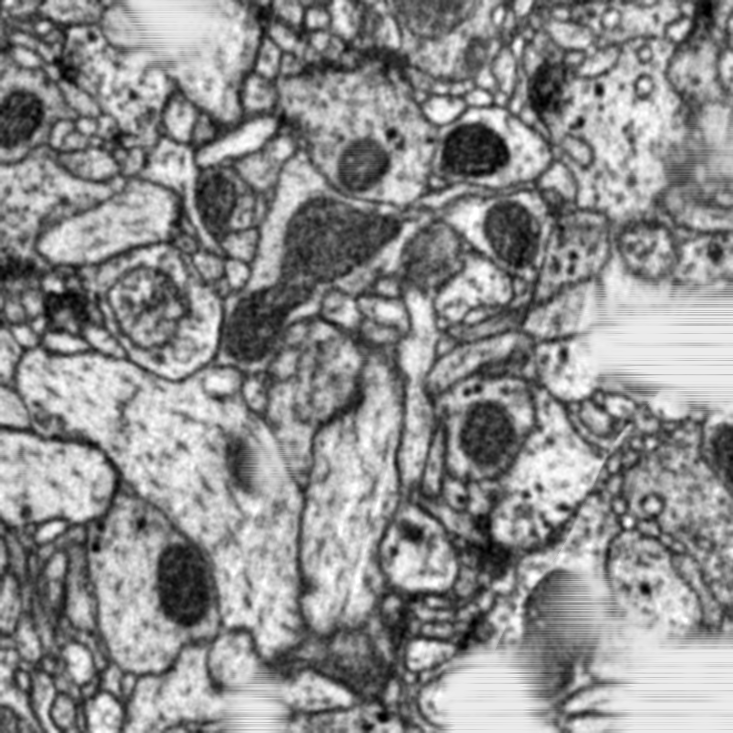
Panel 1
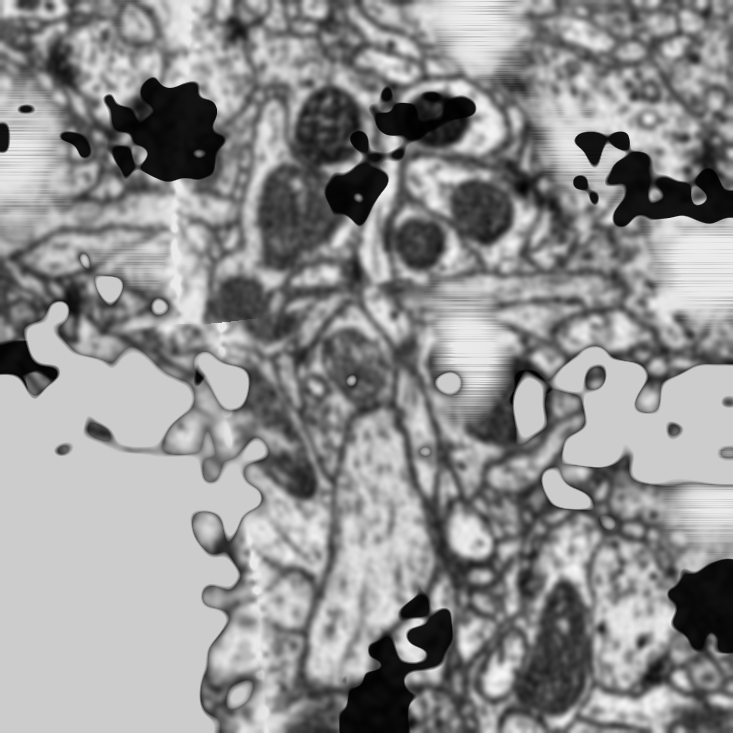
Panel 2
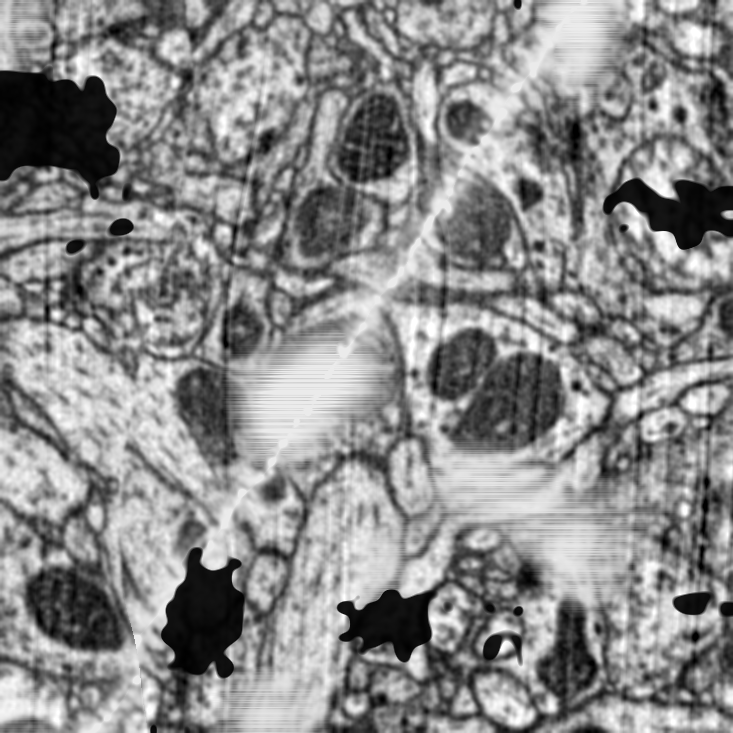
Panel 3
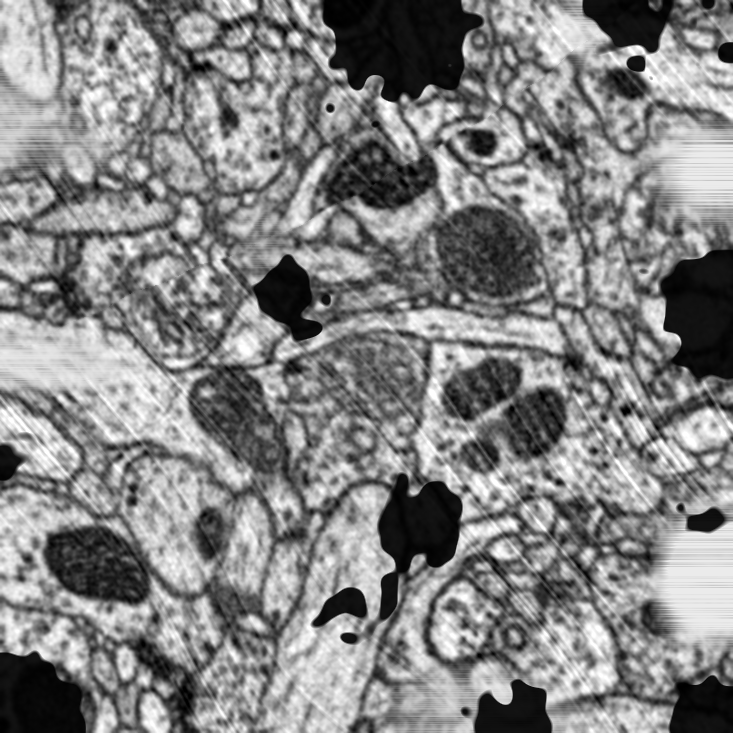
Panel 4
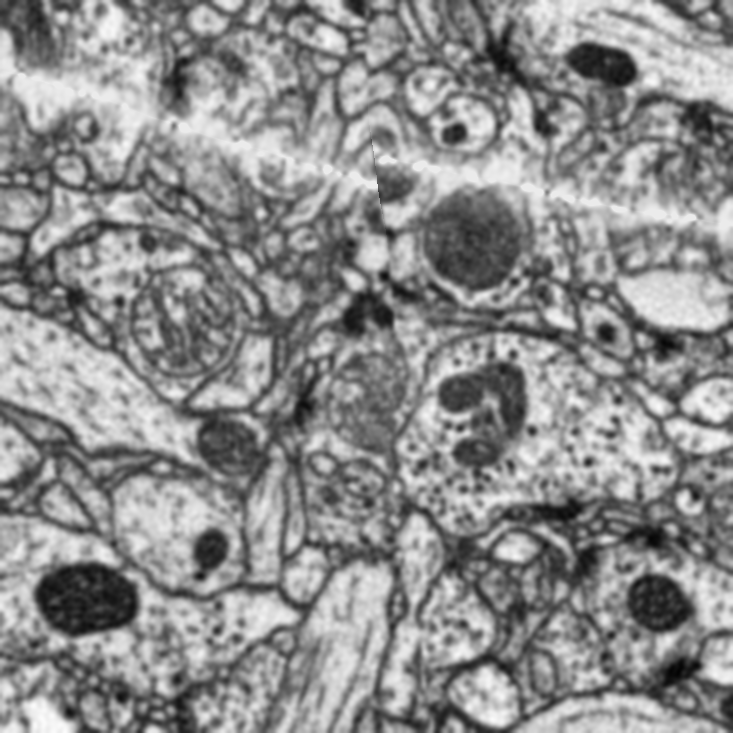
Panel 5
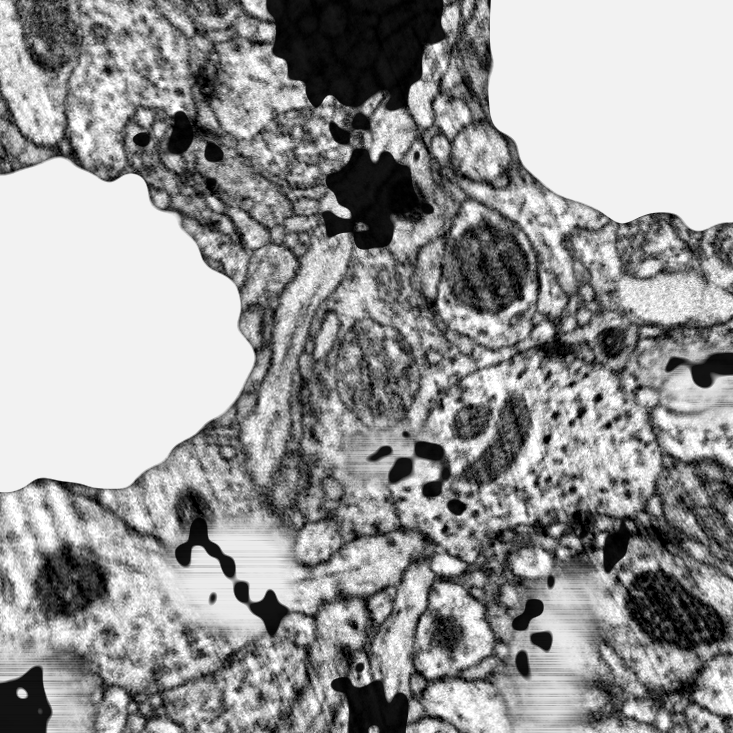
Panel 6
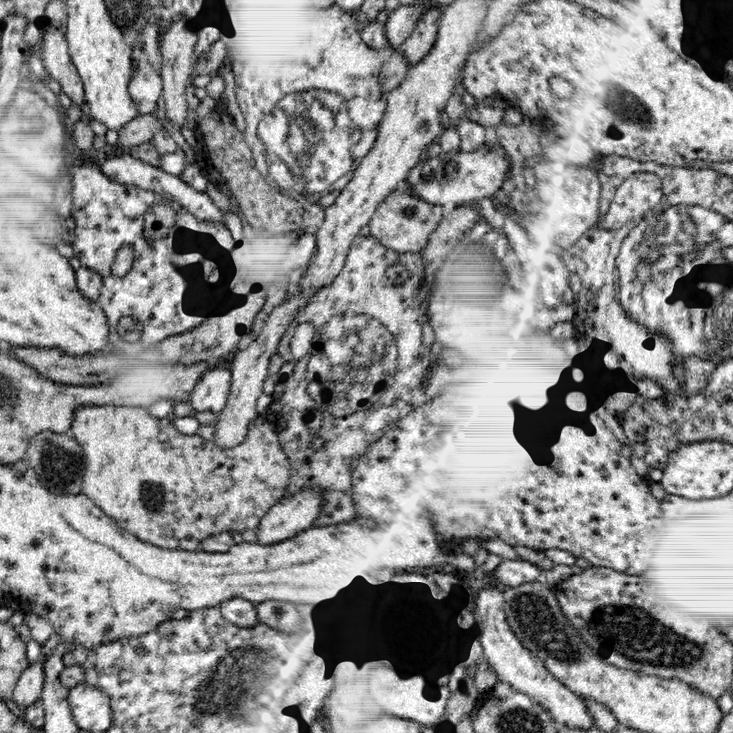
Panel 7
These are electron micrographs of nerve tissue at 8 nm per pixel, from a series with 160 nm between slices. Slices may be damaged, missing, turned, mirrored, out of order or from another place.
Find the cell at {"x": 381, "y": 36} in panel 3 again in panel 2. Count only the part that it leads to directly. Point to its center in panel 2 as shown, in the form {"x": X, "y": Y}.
{"x": 315, "y": 5}

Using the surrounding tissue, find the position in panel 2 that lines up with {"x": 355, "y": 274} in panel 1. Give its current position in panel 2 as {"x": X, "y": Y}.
{"x": 322, "y": 244}

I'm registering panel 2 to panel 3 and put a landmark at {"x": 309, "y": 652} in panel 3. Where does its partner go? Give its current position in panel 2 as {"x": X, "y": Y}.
{"x": 351, "y": 665}

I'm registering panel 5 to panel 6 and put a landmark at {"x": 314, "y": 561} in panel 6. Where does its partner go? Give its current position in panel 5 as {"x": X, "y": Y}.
{"x": 316, "y": 579}

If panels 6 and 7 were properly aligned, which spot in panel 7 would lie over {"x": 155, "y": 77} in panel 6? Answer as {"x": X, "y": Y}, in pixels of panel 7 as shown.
{"x": 195, "y": 47}

